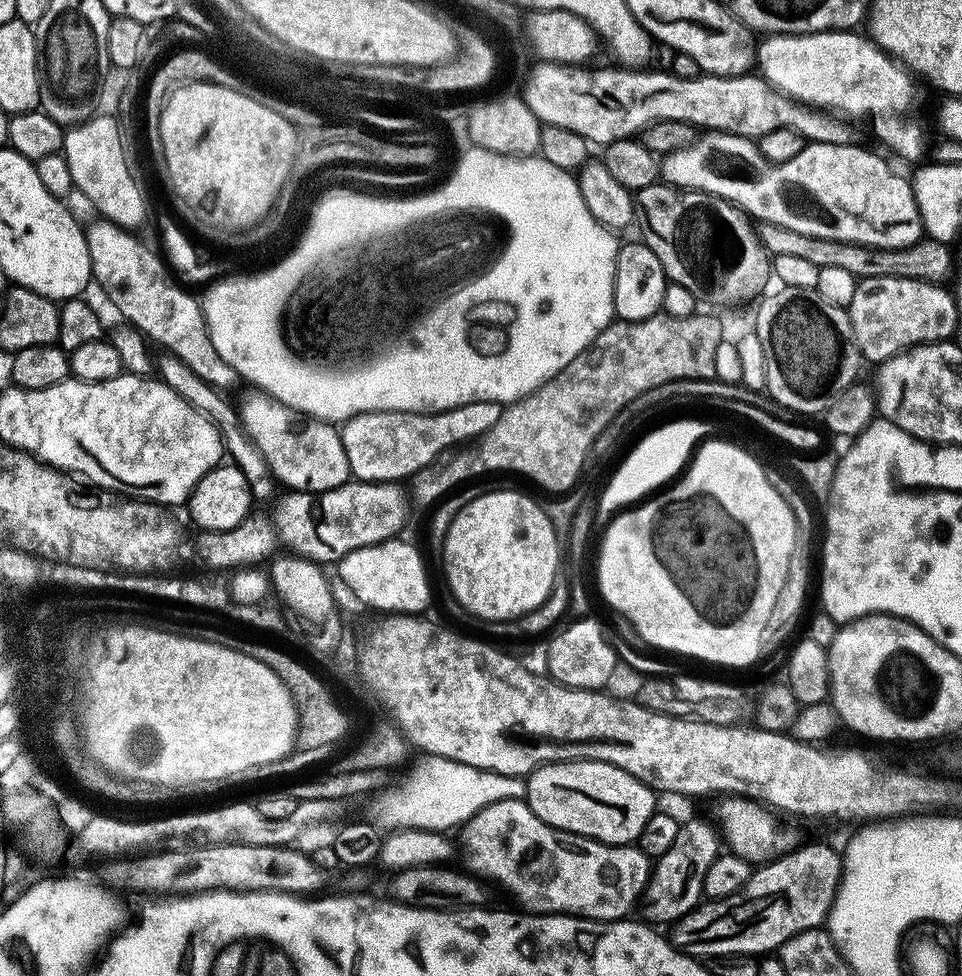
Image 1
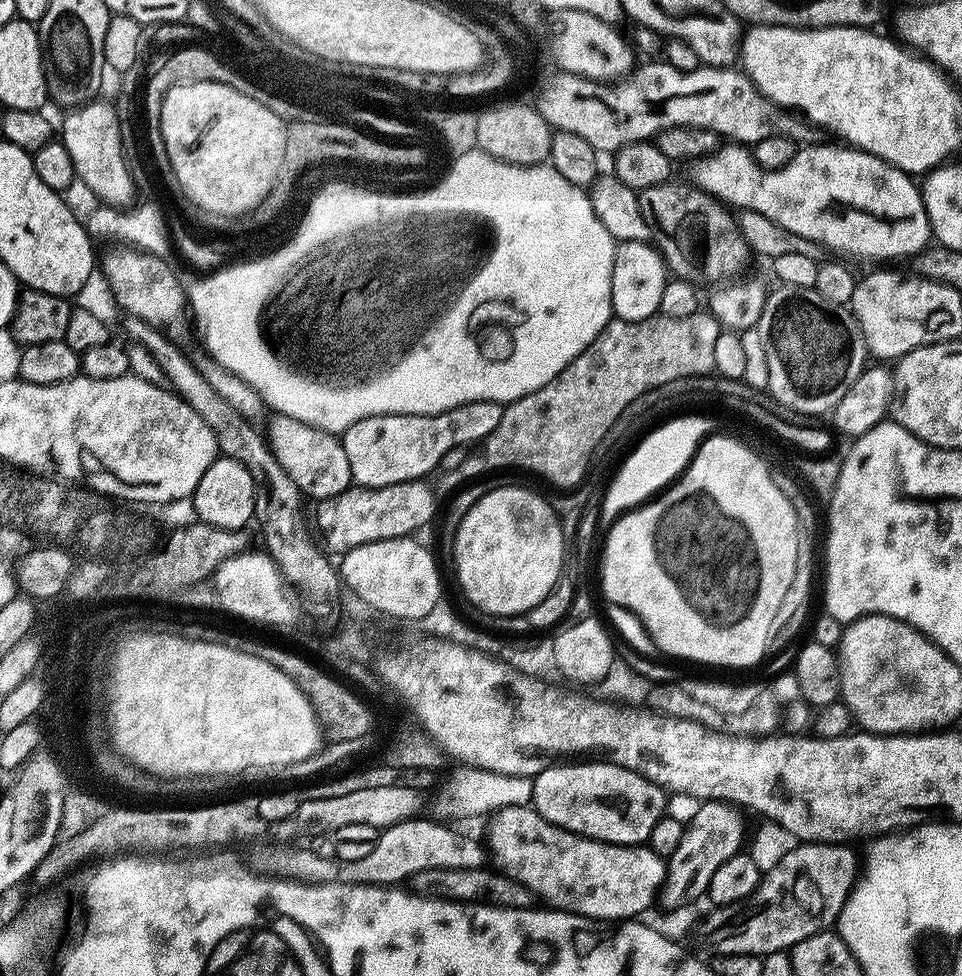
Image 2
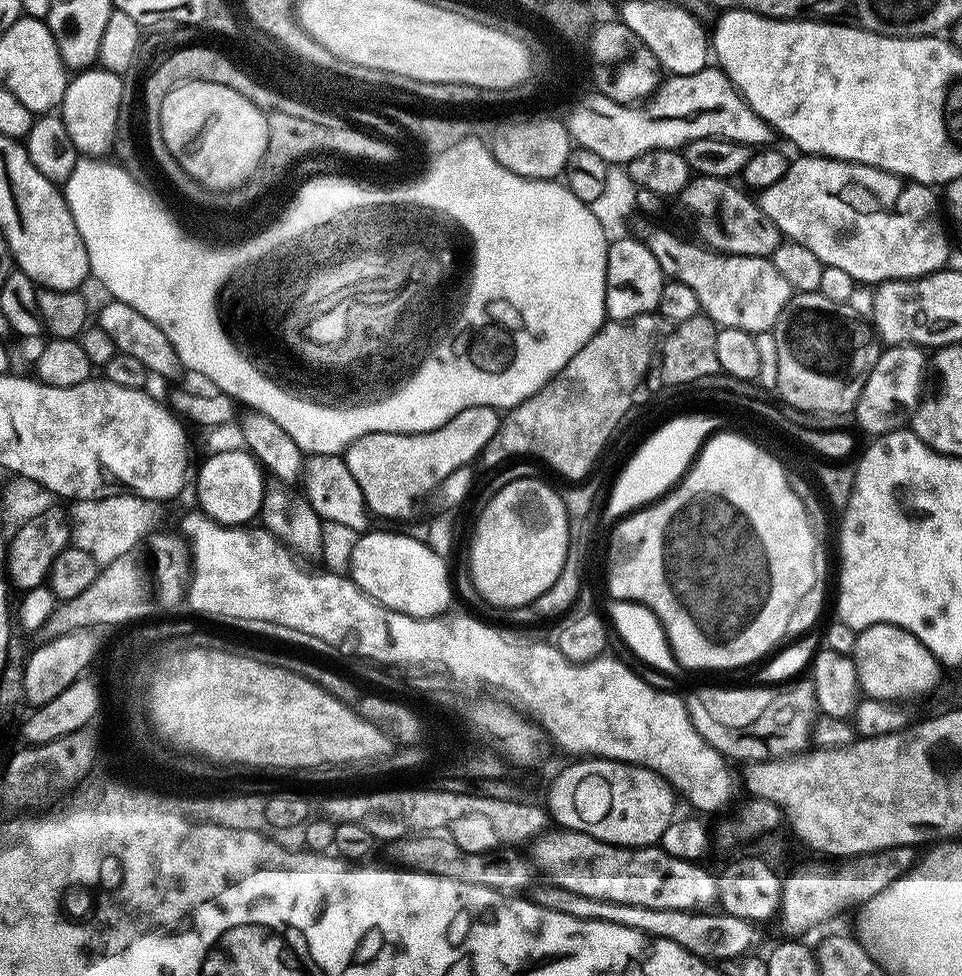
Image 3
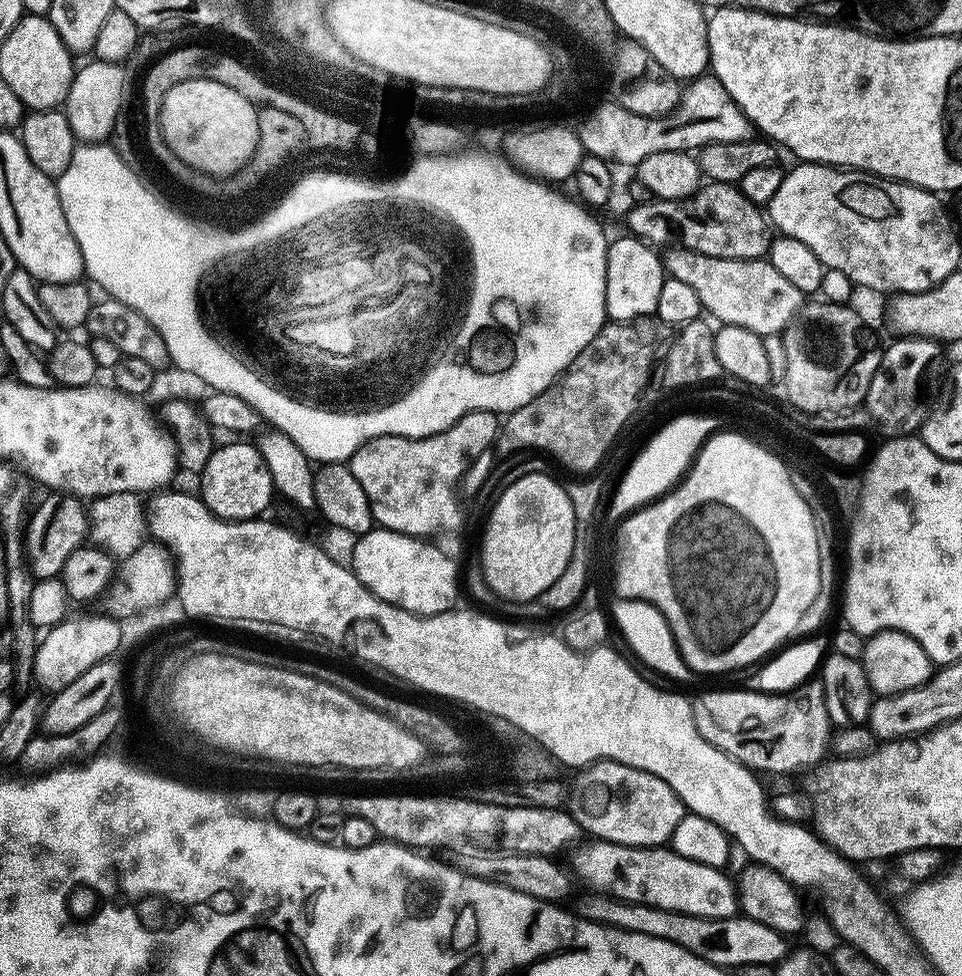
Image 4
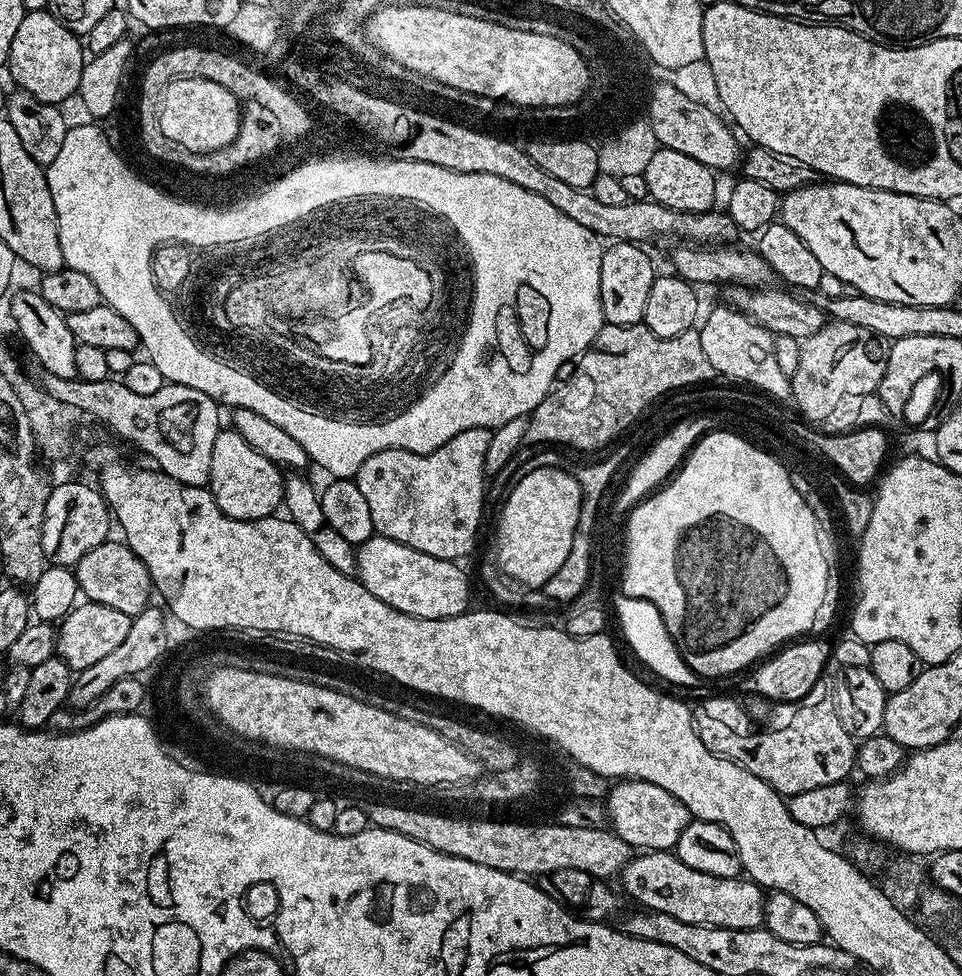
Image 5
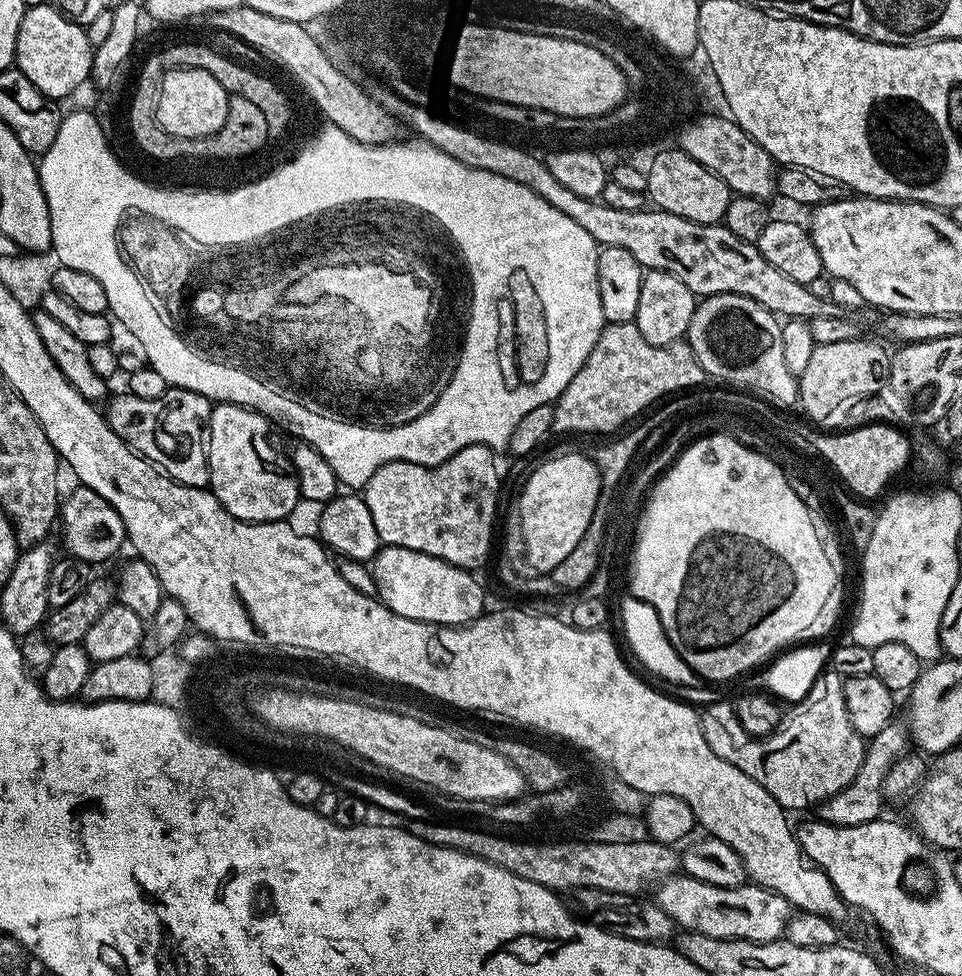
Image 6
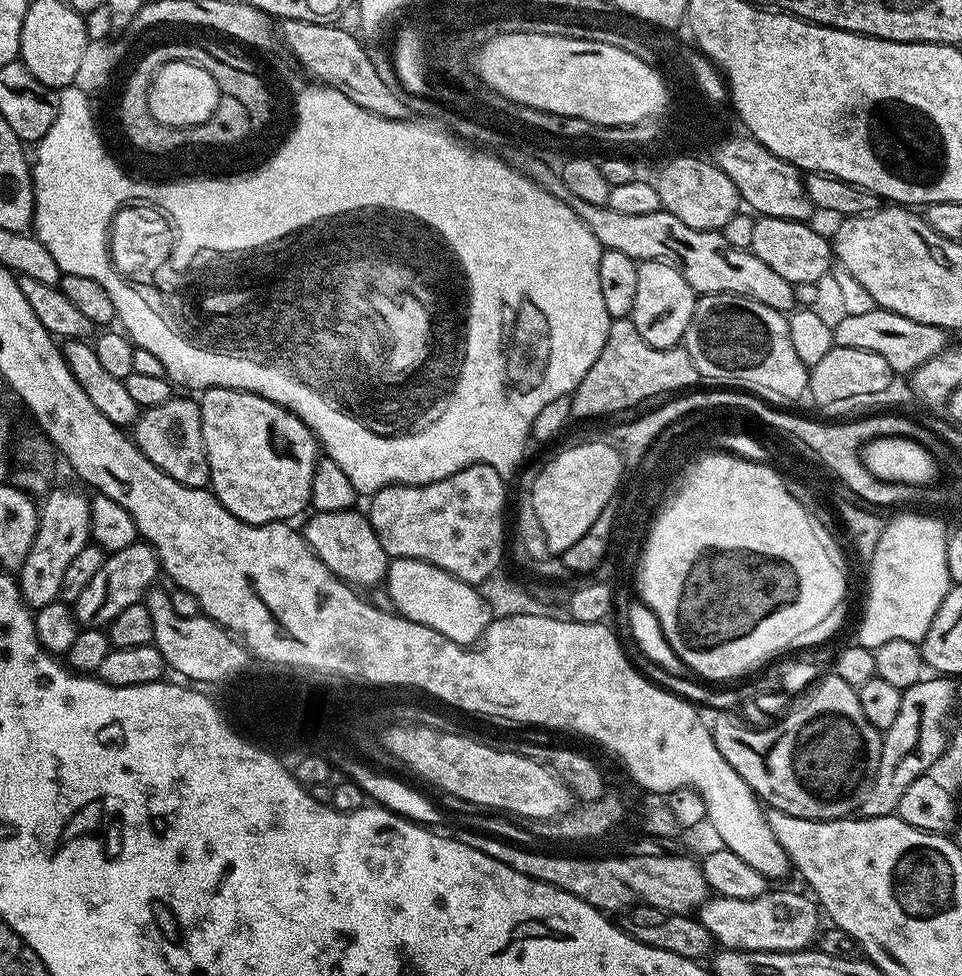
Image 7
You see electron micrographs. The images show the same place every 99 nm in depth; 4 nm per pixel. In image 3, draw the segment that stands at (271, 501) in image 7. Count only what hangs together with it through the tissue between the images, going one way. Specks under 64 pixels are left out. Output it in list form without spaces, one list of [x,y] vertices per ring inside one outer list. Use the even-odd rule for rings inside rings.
[[[248,450],[242,452],[216,452],[200,468],[196,476],[196,500],[200,503],[199,511],[208,519],[225,526],[244,526],[255,521],[260,515],[260,503],[264,497],[266,479],[264,480],[261,465]]]

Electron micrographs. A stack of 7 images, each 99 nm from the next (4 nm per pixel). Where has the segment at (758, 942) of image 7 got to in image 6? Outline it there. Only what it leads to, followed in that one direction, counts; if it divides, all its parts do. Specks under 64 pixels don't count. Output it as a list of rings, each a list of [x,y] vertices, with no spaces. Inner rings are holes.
[[[677,874],[667,876],[655,889],[654,899],[681,929],[710,934],[710,938],[770,942],[787,933],[788,920],[794,909],[786,898],[755,882],[745,882],[737,888],[710,886],[710,882],[698,882],[698,878]]]

